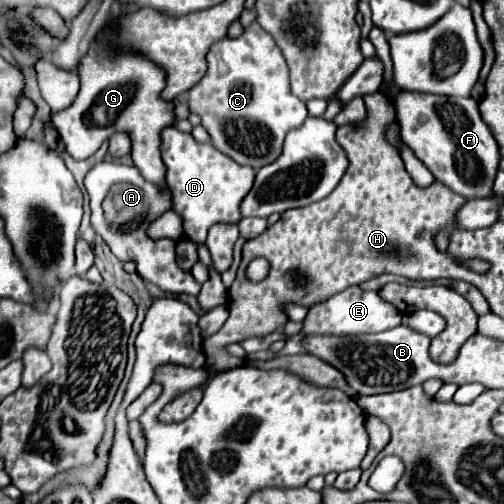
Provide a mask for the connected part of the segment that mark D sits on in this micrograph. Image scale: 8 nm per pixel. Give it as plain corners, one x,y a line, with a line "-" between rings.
166,127
162,131
162,149
160,151
162,151
162,161
166,165
166,183
172,189
174,211
184,217
184,231
186,231
188,239
192,239
196,243
204,243
208,229
212,225
216,225
216,223
234,223
236,225
242,219
240,203
252,189
252,183
256,177
256,171
252,167
230,161
230,157
226,157
218,149
214,149
212,143
196,143
190,133
182,133
176,127

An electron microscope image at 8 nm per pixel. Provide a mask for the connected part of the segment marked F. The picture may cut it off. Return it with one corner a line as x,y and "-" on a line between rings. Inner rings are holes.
398,93
396,119
402,127
402,141
428,167
434,179
462,197
488,197
498,171
498,143
482,121
478,101
472,97
442,97
428,93

